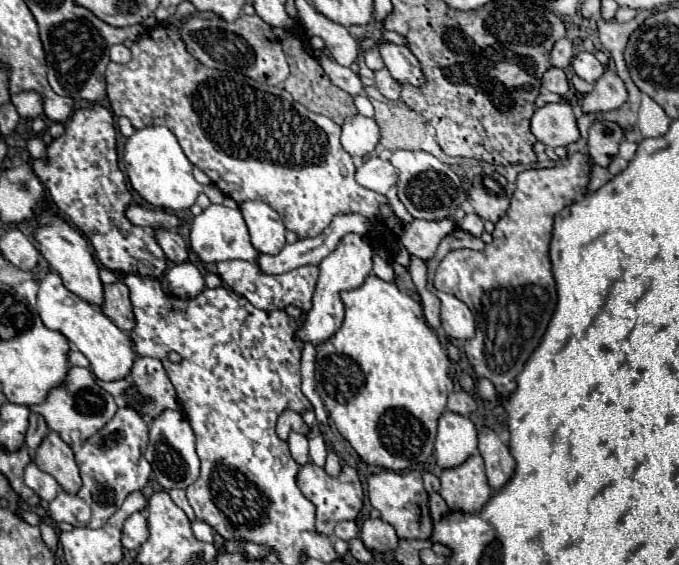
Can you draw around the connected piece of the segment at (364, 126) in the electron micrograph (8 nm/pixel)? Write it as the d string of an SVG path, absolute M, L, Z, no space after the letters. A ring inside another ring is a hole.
M356 114L352 118L346 118L346 122L342 124L340 142L350 156L364 158L366 154L370 154L374 150L378 140L380 140L380 130L378 130L374 118Z

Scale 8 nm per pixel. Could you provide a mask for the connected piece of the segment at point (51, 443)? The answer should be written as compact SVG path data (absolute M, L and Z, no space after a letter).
M50 432L44 438L40 448L36 450L34 462L40 470L54 476L64 492L76 494L80 490L82 480L74 460L74 452L56 432Z

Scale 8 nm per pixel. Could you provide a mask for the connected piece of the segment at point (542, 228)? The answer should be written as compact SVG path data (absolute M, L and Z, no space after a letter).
M570 154L568 164L518 174L508 212L494 228L494 242L482 252L454 250L438 266L434 286L468 304L476 318L476 336L466 340L466 356L476 376L488 378L500 396L516 390L516 376L540 338L556 308L556 284L548 246L554 216L586 194L590 160L586 154Z

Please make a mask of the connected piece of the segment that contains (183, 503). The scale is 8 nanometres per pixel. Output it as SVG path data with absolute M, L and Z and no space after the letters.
M170 490L168 494L170 494L172 502L174 502L178 508L182 508L182 510L186 512L186 516L188 516L188 518L194 522L194 518L196 518L196 516L194 516L194 510L190 508L188 500L186 500L186 492L184 492L184 490Z

